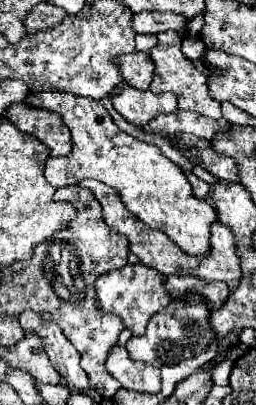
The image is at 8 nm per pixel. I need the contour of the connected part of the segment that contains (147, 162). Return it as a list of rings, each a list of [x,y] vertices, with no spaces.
[[[31,92],[25,104],[39,110],[55,112],[63,118],[63,124],[71,132],[73,148],[69,154],[59,158],[47,158],[45,178],[51,186],[61,188],[67,184],[77,184],[85,178],[105,182],[115,188],[129,210],[143,220],[149,228],[165,232],[181,250],[193,256],[205,256],[209,250],[209,226],[217,220],[217,212],[211,204],[195,200],[191,184],[177,164],[163,156],[163,152],[147,142],[141,142],[117,128],[109,112],[101,102],[81,98],[75,94],[61,92]]]

